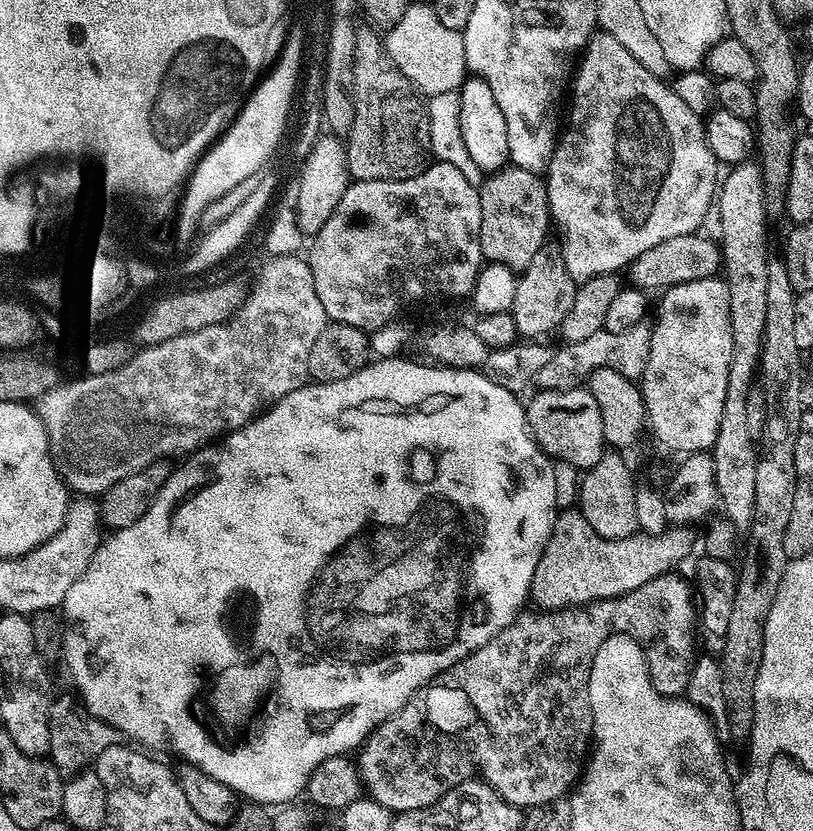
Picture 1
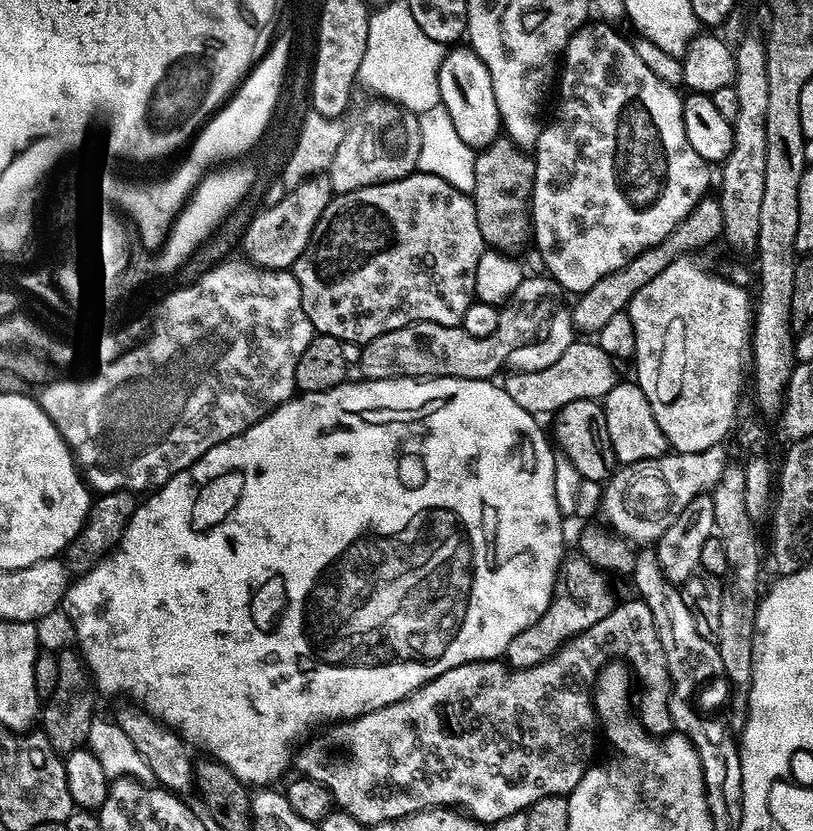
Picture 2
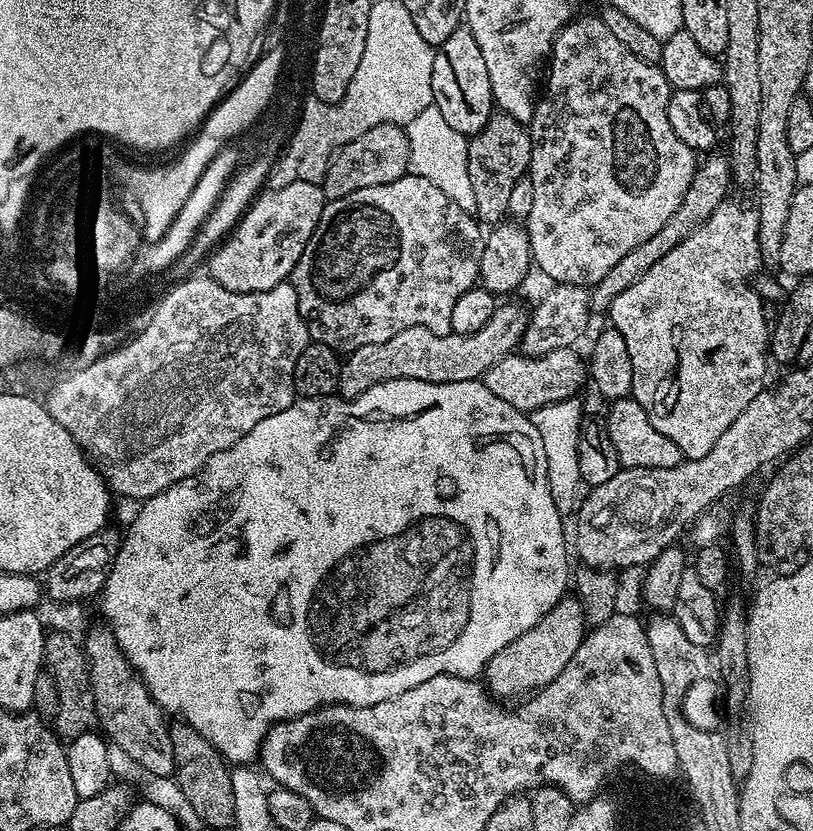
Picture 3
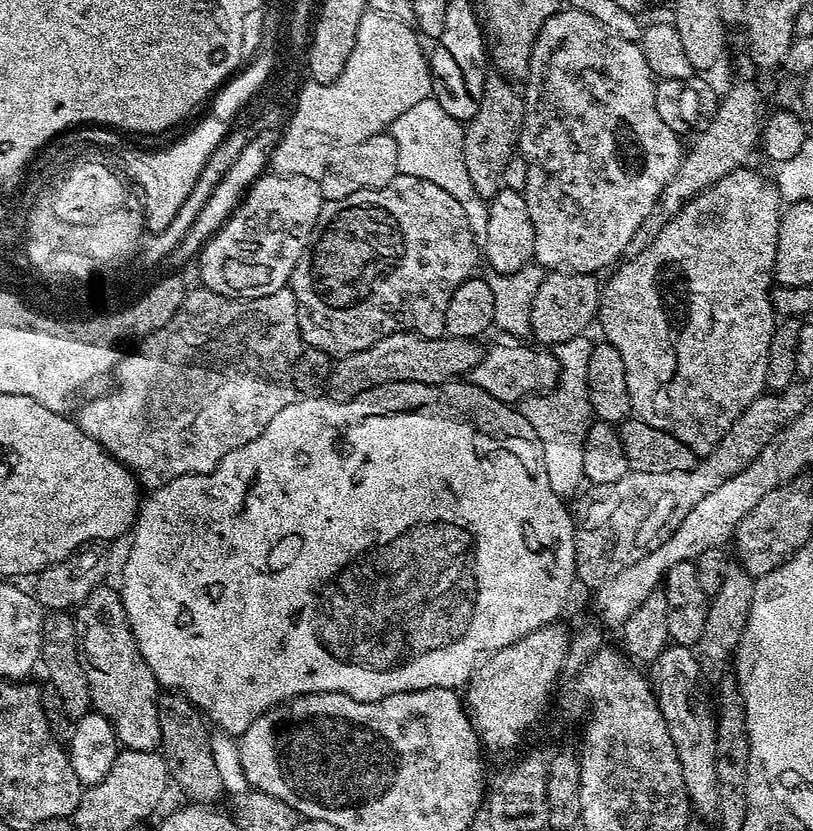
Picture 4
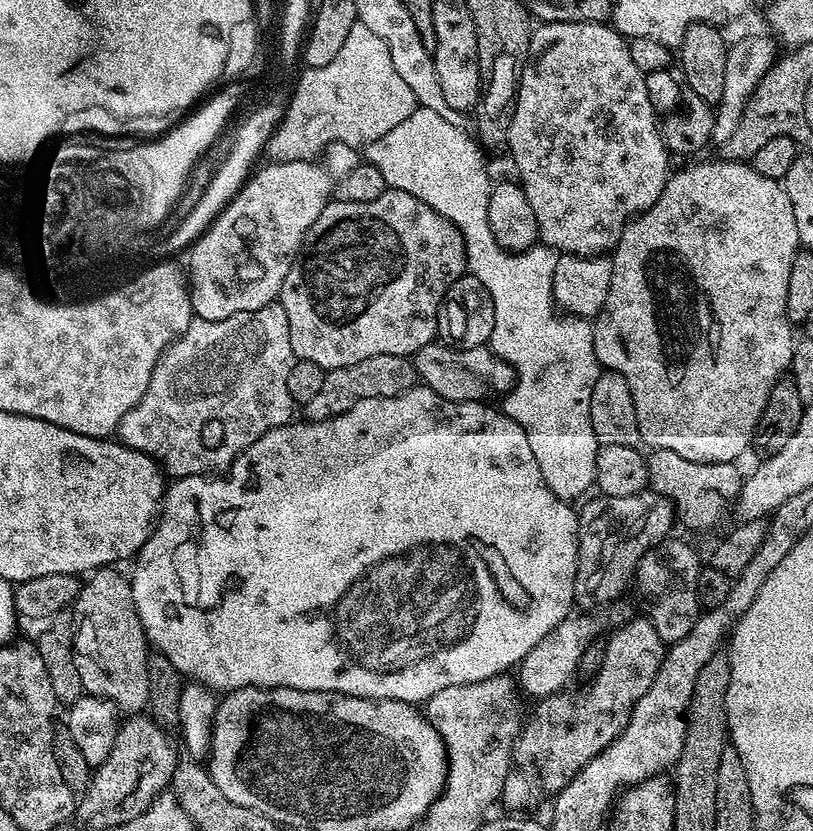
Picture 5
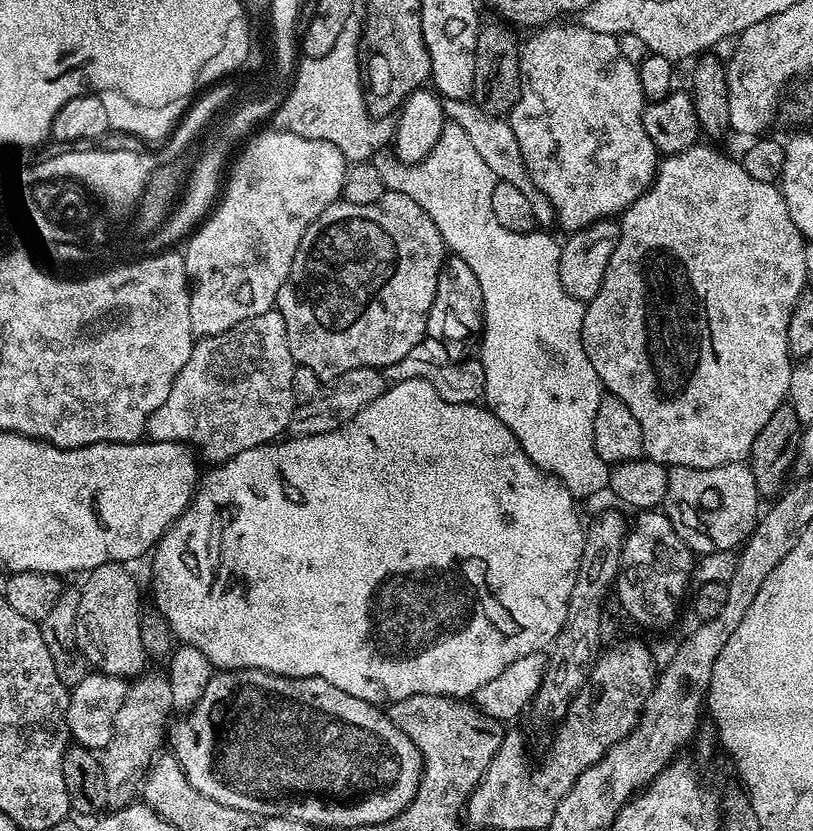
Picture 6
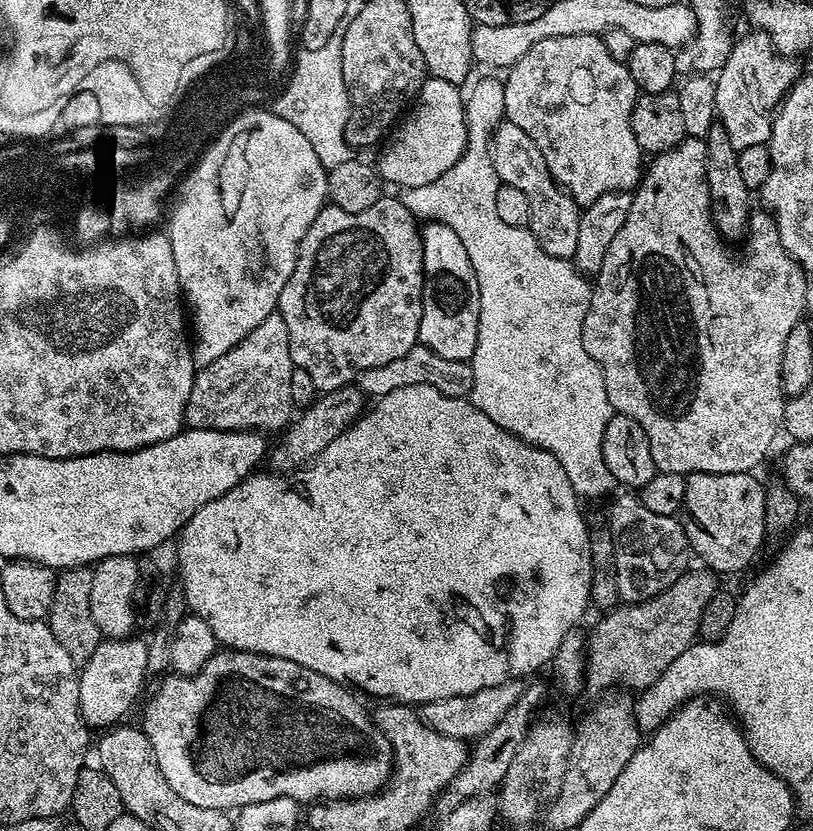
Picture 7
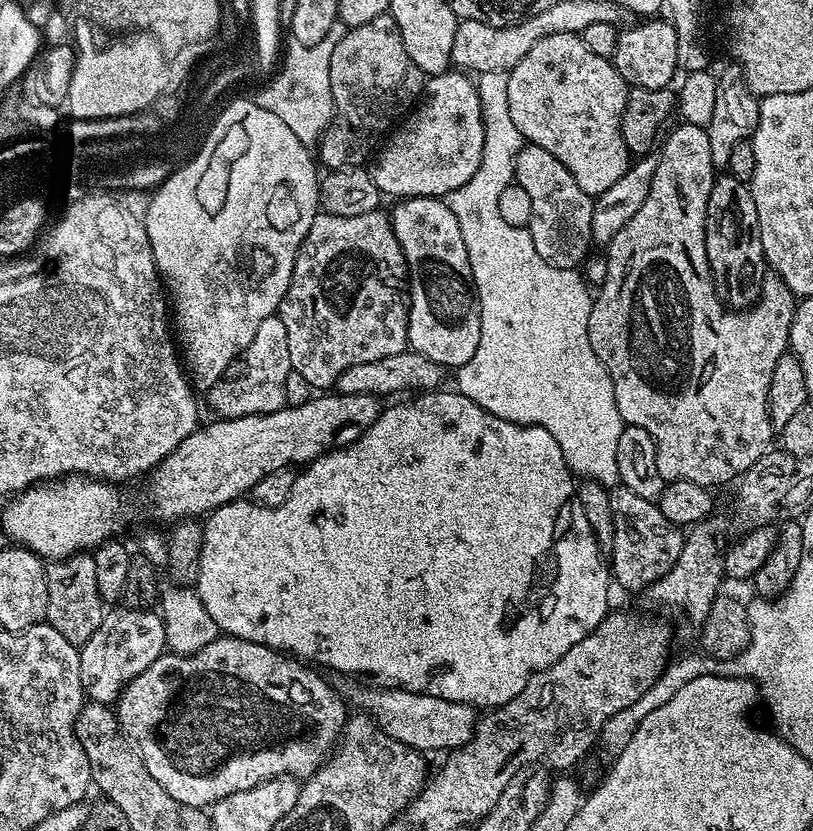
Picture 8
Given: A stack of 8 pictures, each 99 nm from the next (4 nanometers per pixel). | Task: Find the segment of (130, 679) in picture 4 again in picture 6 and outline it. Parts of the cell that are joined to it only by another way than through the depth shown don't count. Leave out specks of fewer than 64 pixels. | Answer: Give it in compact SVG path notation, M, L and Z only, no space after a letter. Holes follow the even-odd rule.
M120 562L103 564L83 577L84 584L79 585L76 641L95 671L105 672L107 676L135 678L146 668L140 629L142 603L135 578L124 568L127 567Z

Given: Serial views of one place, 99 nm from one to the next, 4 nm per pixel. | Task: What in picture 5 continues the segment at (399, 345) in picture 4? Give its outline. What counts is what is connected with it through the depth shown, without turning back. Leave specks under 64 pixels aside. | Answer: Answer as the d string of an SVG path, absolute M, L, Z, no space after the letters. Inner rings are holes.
M374 354L374 358L365 358L362 362L354 362L354 366L342 366L331 369L325 375L322 387L314 398L303 401L302 408L309 421L329 420L331 416L350 410L360 400L366 398L386 398L405 392L417 383L415 363L407 356L394 354Z

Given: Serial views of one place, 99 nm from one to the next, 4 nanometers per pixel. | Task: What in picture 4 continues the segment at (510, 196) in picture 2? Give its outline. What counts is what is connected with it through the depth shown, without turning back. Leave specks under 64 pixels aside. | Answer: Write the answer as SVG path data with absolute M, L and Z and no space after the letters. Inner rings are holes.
M489 75L484 81L484 97L478 106L478 114L467 121L464 128L464 161L466 174L474 182L474 190L484 201L491 202L505 183L504 171L512 164L520 142L520 129L524 127L524 101L499 75Z

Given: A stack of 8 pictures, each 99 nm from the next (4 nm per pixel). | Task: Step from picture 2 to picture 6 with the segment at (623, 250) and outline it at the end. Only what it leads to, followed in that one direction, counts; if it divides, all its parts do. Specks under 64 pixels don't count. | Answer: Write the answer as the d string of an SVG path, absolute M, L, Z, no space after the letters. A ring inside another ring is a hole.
M553 22L538 31L535 31L528 41L523 41L520 49L520 96L511 112L507 113L508 125L514 130L514 138L518 138L518 147L522 149L522 158L526 162L526 170L550 198L550 206L556 211L556 224L559 227L575 230L590 226L595 220L606 220L619 217L630 207L642 193L652 184L656 177L658 167L658 153L654 142L650 142L650 134L646 134L646 126L642 126L642 114L644 113L645 98L642 94L642 82L638 78L638 67L626 62L622 50L618 50L617 37L610 34L598 34L598 30L586 30L579 22Z

